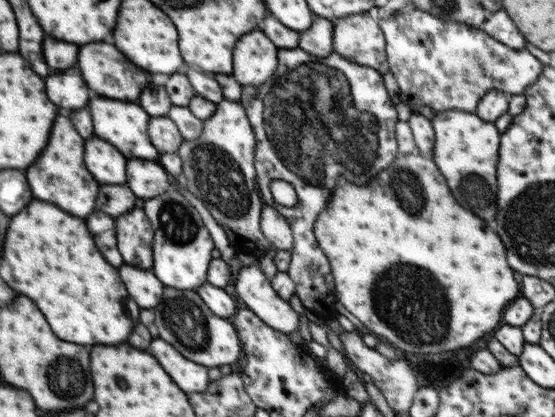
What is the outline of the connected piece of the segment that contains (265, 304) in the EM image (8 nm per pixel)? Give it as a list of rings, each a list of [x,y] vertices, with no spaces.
[[[259,263],[243,266],[235,278],[239,298],[267,326],[289,335],[299,332],[300,316],[271,287]]]

